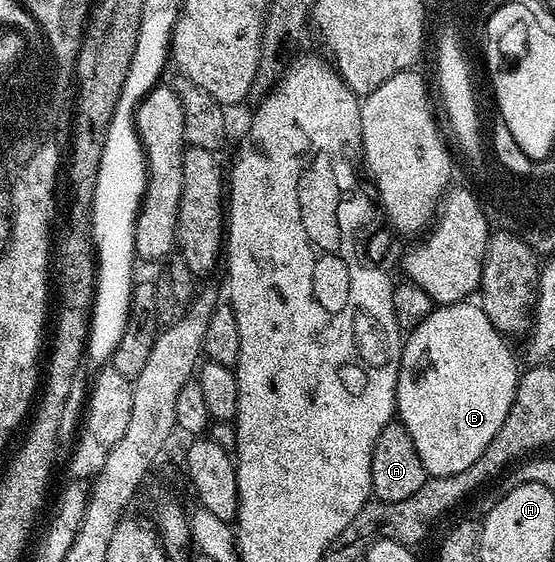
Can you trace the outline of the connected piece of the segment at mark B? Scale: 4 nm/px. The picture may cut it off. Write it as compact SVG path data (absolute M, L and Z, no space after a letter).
M471 300L458 301L455 305L442 305L433 308L432 314L426 319L422 319L422 323L418 323L418 327L407 334L400 351L396 411L399 424L404 425L406 431L410 431L410 439L414 439L414 447L418 451L418 459L422 459L422 467L428 477L453 477L462 471L466 471L466 467L474 464L482 455L482 451L486 451L486 447L492 442L494 435L498 435L502 423L506 423L506 415L514 403L518 380L516 357L512 354L512 349L507 344L511 345L504 334L497 331L494 323L490 323L490 319L486 319L486 315L482 312L479 304L473 303Z

